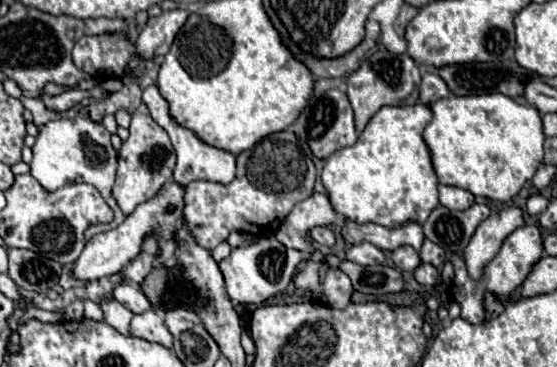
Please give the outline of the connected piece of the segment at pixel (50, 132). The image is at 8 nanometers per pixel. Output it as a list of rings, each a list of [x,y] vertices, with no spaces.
[[[85,117],[55,119],[55,121],[49,121],[43,127],[39,127],[35,145],[31,149],[33,149],[33,159],[29,163],[29,167],[31,167],[29,173],[41,183],[43,189],[55,191],[69,183],[89,183],[89,185],[97,187],[97,191],[103,195],[103,199],[115,211],[115,219],[111,223],[87,229],[87,233],[85,233],[87,239],[91,239],[97,233],[109,231],[125,221],[123,211],[119,209],[119,205],[115,203],[115,199],[111,195],[115,171],[117,171],[117,151],[111,145],[111,133],[103,125],[99,125],[91,119],[85,119]]]

